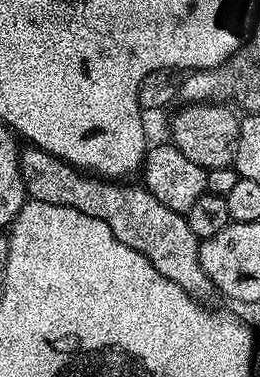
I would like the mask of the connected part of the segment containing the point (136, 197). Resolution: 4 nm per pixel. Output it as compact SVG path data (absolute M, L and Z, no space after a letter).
M27 145L18 155L18 163L22 169L26 193L33 201L76 208L76 212L104 220L104 224L112 228L120 244L128 244L128 248L144 255L152 268L160 272L160 276L168 276L172 284L180 284L180 288L184 288L188 296L199 300L215 297L212 280L208 280L204 264L200 264L200 240L194 235L192 228L188 228L185 214L178 214L168 208L168 204L160 204L156 196L146 191L145 185L126 186L130 184L87 176L77 166L69 166L67 162L44 152L39 146Z

